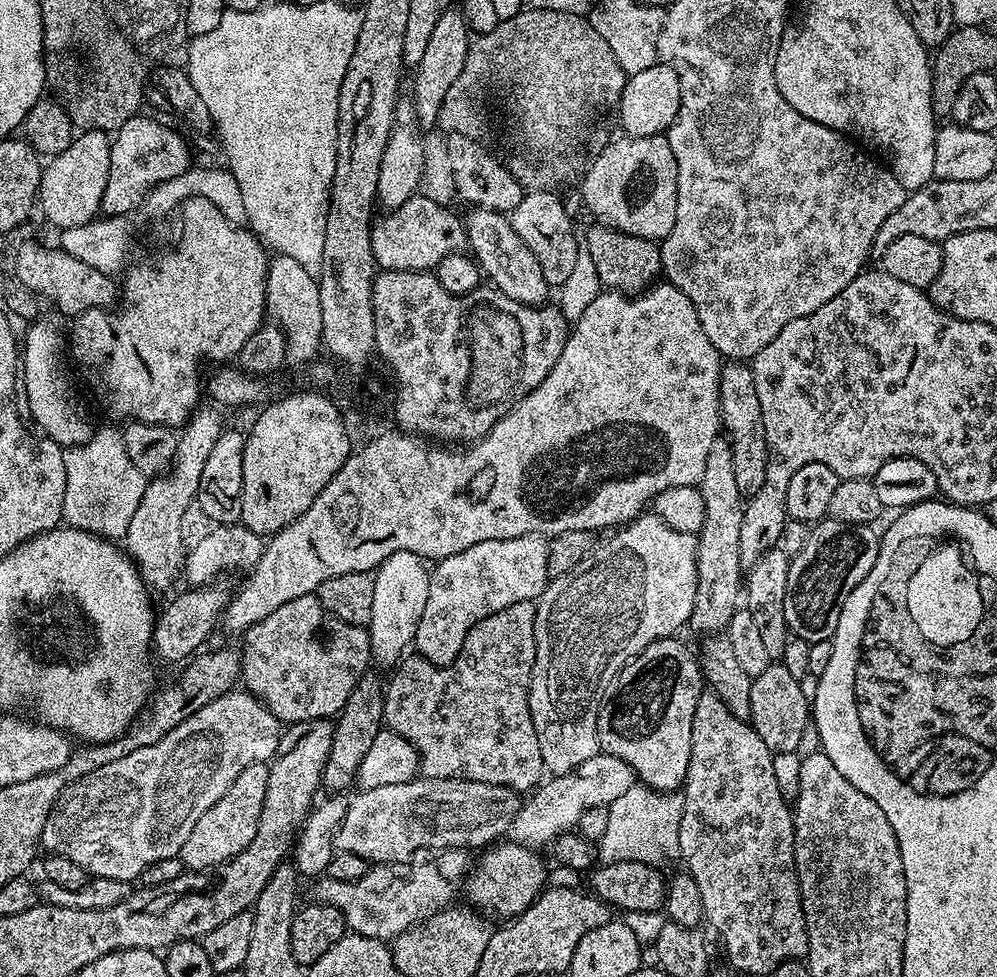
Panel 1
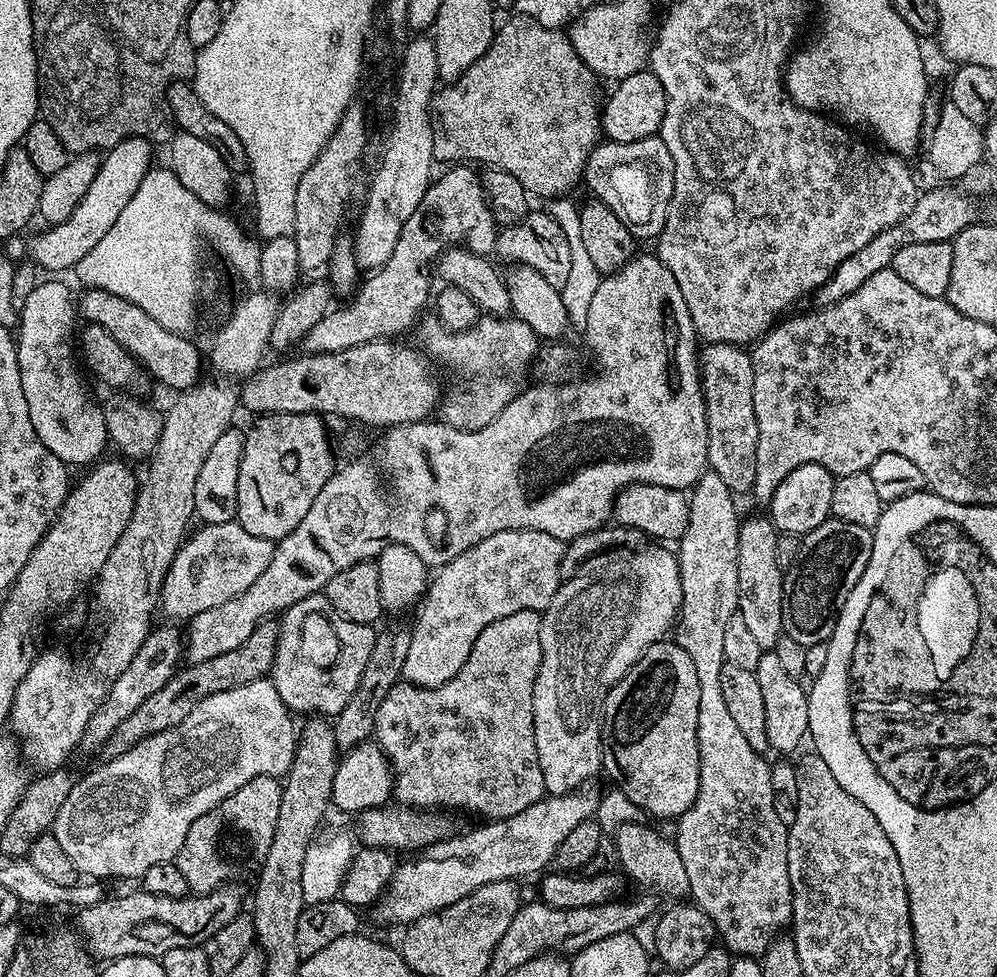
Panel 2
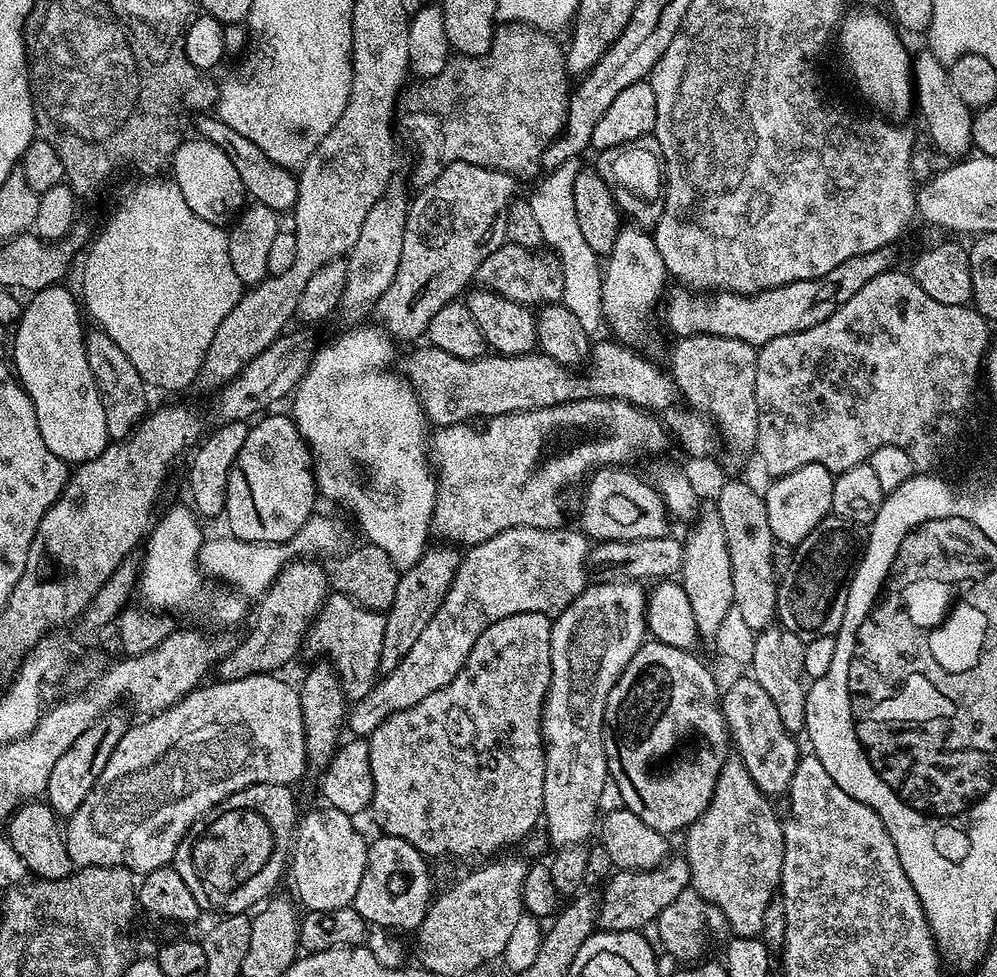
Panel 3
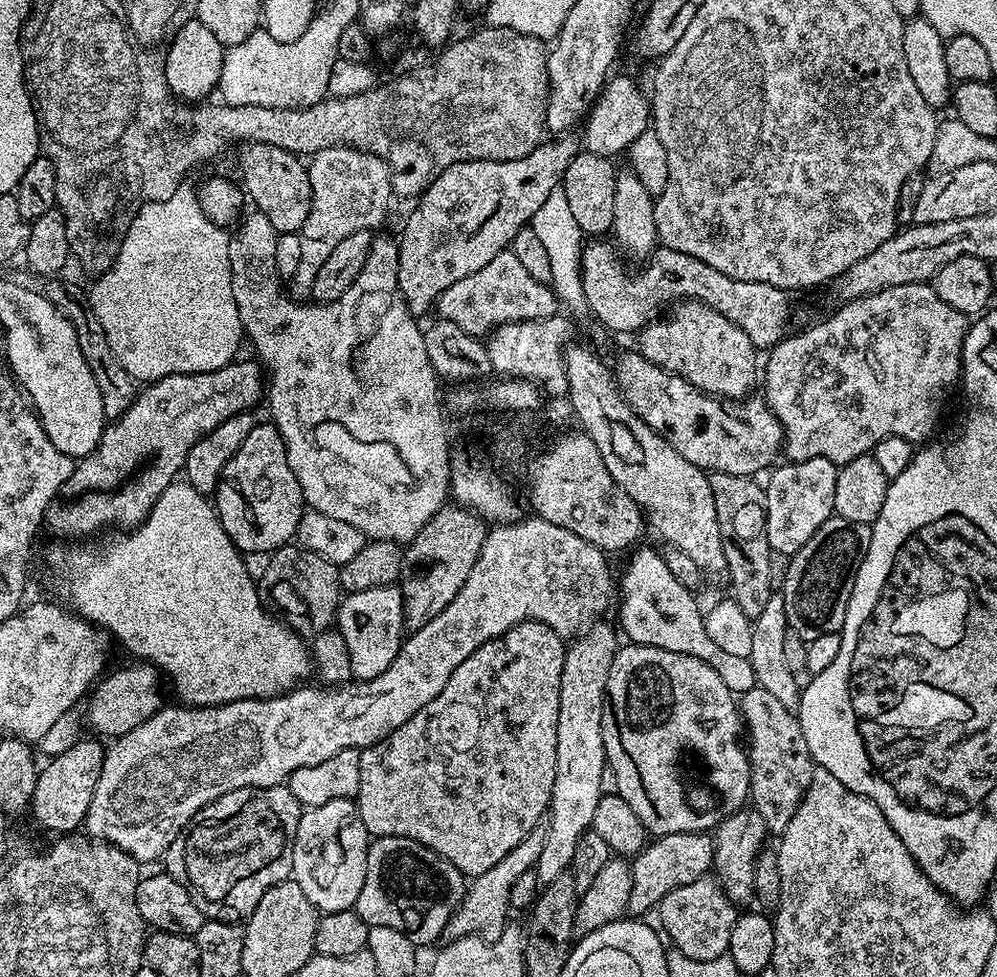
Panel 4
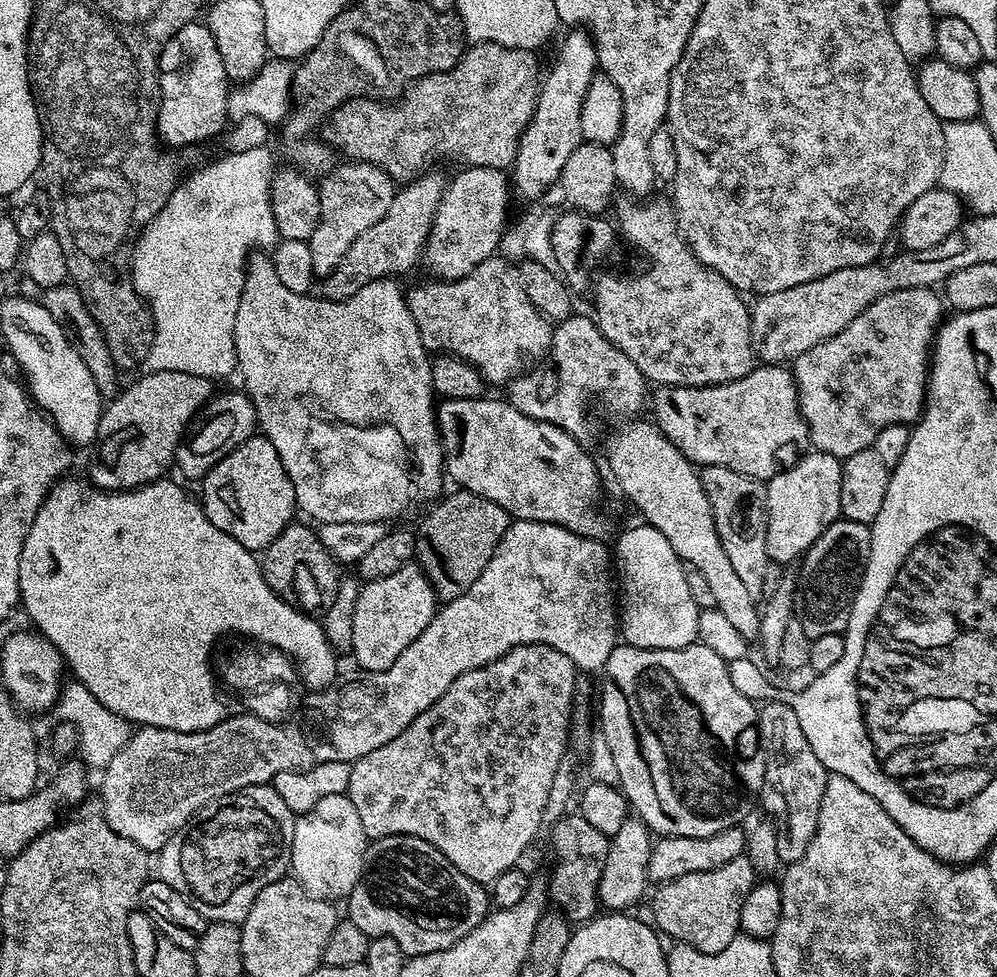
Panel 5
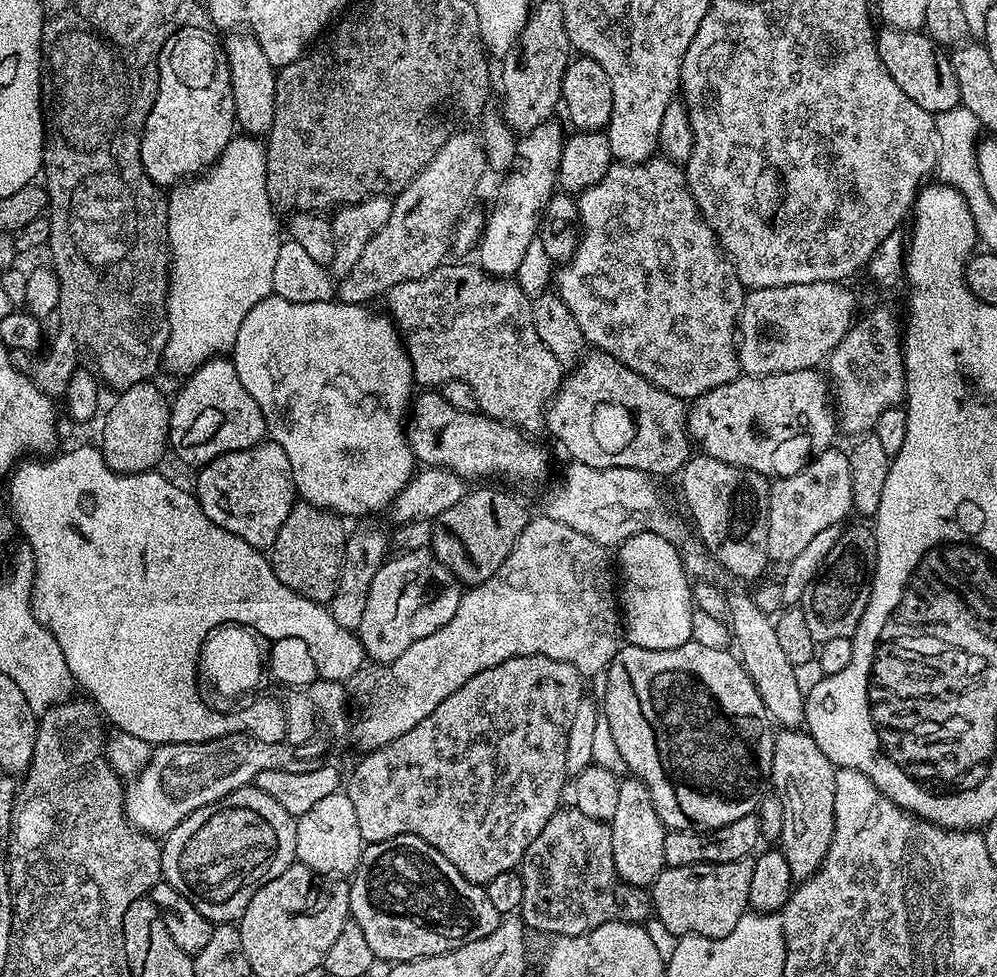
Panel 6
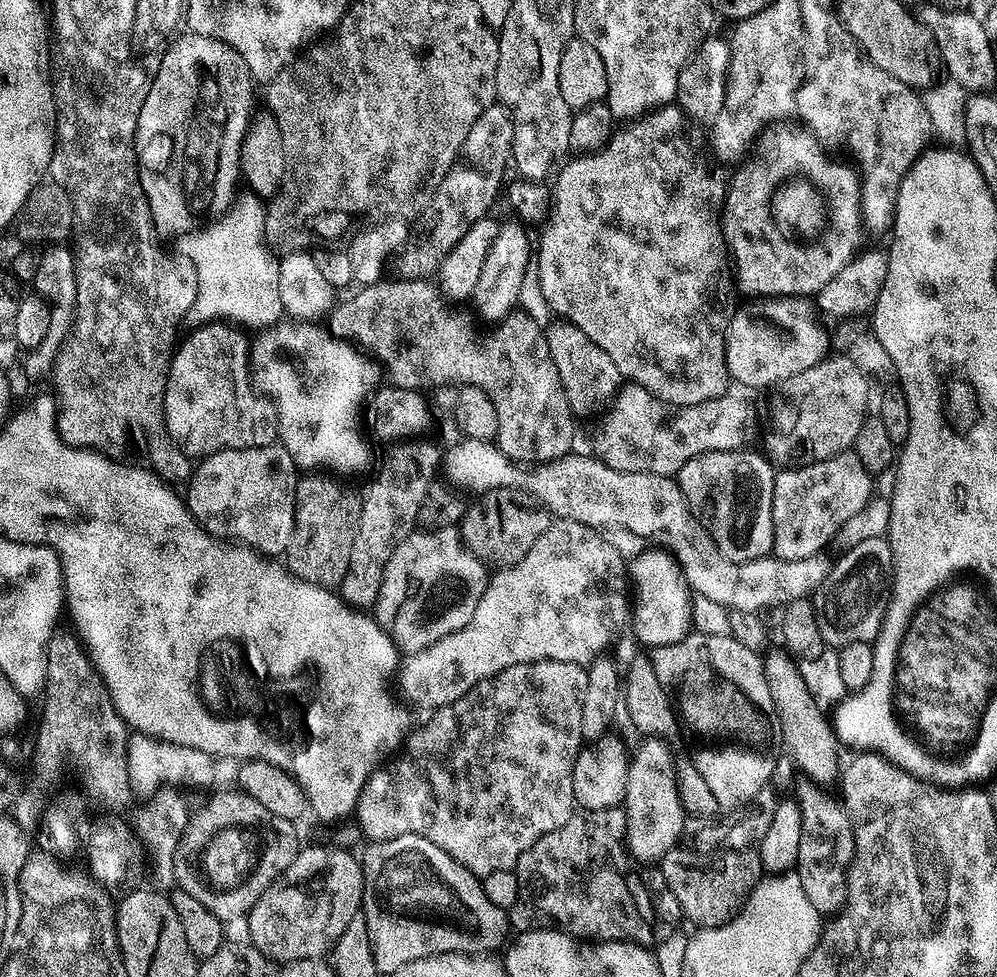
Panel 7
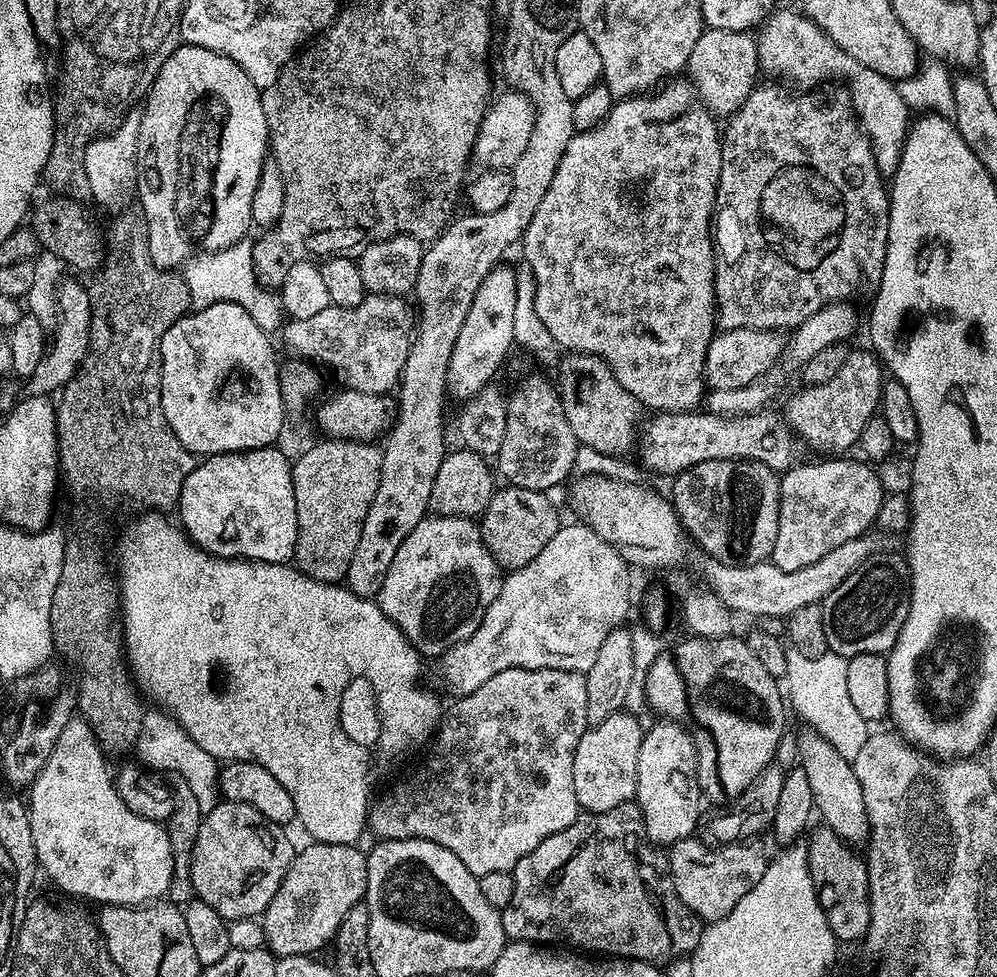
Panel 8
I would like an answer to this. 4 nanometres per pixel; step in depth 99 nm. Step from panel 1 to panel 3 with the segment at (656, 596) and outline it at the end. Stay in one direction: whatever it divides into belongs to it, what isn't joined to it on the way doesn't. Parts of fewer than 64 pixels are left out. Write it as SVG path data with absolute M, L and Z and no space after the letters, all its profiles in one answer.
M615 578L609 579L607 582L596 582L600 584L595 584L595 582L589 583L587 587L585 587L584 592L582 594L578 594L578 598L574 598L574 602L570 602L568 606L566 606L561 612L555 613L553 622L552 622L552 633L550 634L550 666L552 667L552 673L550 674L550 686L548 687L548 693L546 694L546 698L544 699L544 716L540 719L540 732L544 736L544 766L545 766L545 774L542 778L542 798L544 799L544 815L542 817L543 823L546 825L548 823L548 832L546 831L546 840L549 845L553 849L565 848L566 846L570 846L571 844L583 844L589 838L588 835L593 835L594 829L598 824L598 813L600 812L600 799L602 798L602 786L606 786L606 782L608 781L608 759L606 758L606 754L604 753L604 711L606 710L606 698L610 694L610 690L613 686L618 682L618 678L622 674L622 670L626 670L626 666L630 662L630 658L634 658L634 654L637 650L640 649L640 645L645 643L646 640L646 623L645 623L645 612L647 610L648 601L646 599L645 589L642 590L640 588L641 585L639 583L633 582L631 580L618 580Z

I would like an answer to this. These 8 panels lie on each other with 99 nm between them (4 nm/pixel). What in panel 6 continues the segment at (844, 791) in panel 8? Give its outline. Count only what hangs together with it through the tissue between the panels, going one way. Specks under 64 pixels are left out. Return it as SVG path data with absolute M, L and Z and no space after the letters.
M747 591L732 592L728 596L728 606L730 614L726 623L732 629L735 651L740 663L750 674L769 717L784 728L800 728L804 724L805 696L798 692L797 681L794 679L795 664L786 662L773 617L762 614Z

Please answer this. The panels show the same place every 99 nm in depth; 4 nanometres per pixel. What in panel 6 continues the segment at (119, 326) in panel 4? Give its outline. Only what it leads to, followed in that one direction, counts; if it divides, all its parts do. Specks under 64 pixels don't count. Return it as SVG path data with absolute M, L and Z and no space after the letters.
M237 135L211 168L175 185L168 196L168 341L162 368L179 378L187 377L197 364L205 364L217 354L231 353L242 318L258 302L273 295L274 261L282 243L282 228L276 225L278 212L266 190L265 151L259 139Z

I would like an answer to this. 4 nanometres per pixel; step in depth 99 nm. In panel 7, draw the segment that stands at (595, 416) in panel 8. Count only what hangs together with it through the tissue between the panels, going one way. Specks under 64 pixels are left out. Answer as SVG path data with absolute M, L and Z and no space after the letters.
M553 319L544 328L544 337L573 413L590 411L600 399L611 397L621 387L622 377L618 366L610 362L606 350L602 350L602 346L594 346L594 342L590 342L590 338L586 338L586 334L582 334L582 330L578 330L578 326L574 326L569 320Z

